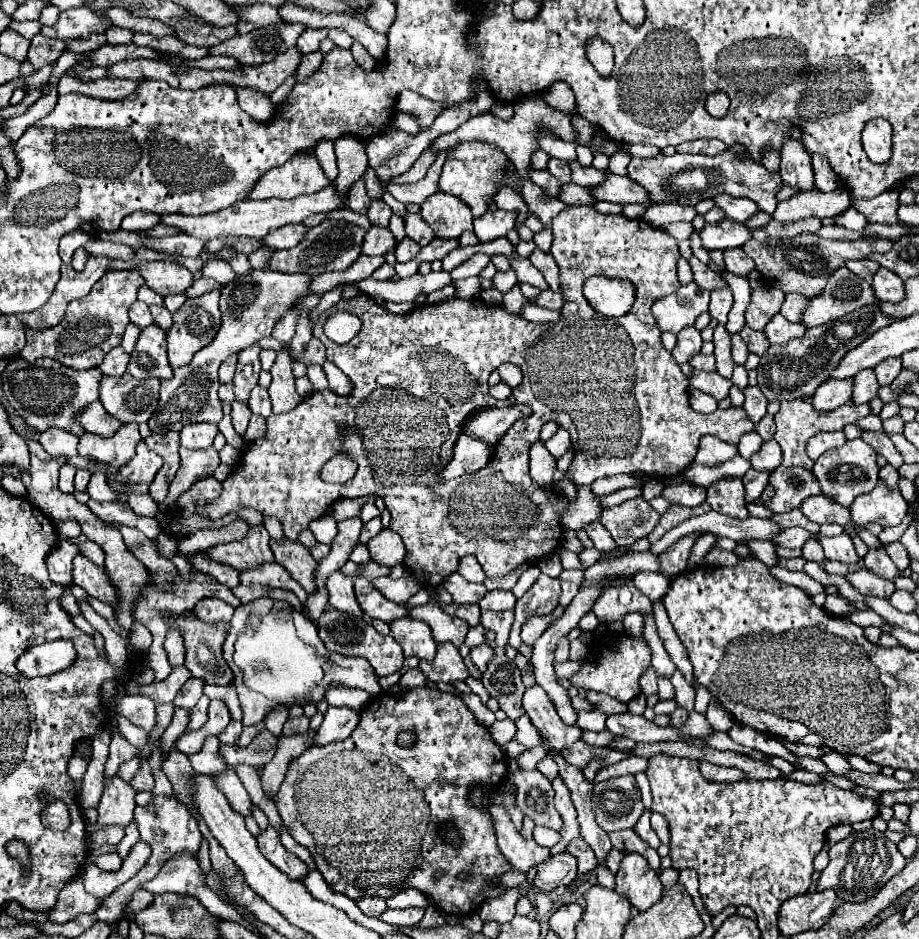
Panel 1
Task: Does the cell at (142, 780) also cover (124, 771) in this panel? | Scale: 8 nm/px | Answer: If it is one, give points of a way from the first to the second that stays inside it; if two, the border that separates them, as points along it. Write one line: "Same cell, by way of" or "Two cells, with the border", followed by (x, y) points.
Two cells, with the border (129, 783), (133, 779), (133, 776), (135, 776), (135, 774), (137, 773), (137, 770), (139, 770), (139, 766), (141, 766), (142, 760)

